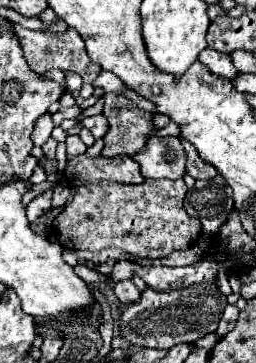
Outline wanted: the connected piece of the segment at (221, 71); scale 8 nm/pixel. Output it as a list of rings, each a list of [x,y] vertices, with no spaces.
[[[203,49],[199,53],[199,61],[209,67],[211,73],[219,75],[219,77],[227,77],[227,79],[233,79],[237,75],[237,69],[235,65],[231,65],[231,57],[225,55],[225,53],[219,53],[219,51],[213,51],[213,49]]]

